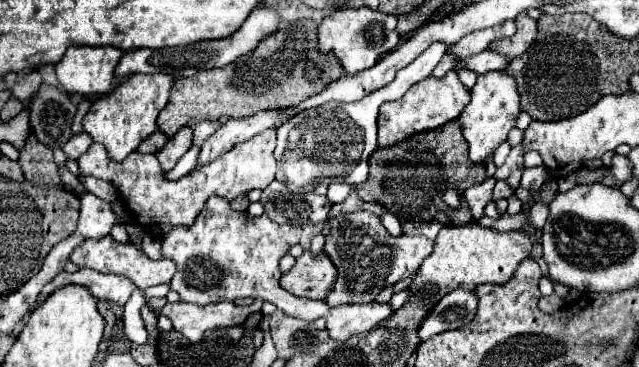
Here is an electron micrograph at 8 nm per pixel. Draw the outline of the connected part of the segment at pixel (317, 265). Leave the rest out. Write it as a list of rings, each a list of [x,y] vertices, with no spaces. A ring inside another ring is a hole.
[[[308,249],[296,259],[296,265],[286,275],[282,275],[280,285],[298,297],[326,299],[328,291],[332,291],[336,283],[336,277],[338,271],[330,257],[324,251],[314,255]]]

